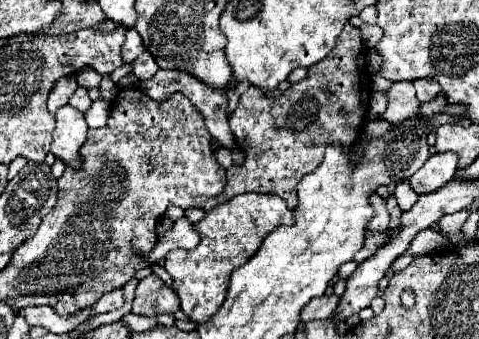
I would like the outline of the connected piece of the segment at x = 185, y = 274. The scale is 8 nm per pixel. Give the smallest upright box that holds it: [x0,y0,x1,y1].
[163,193,295,323]

